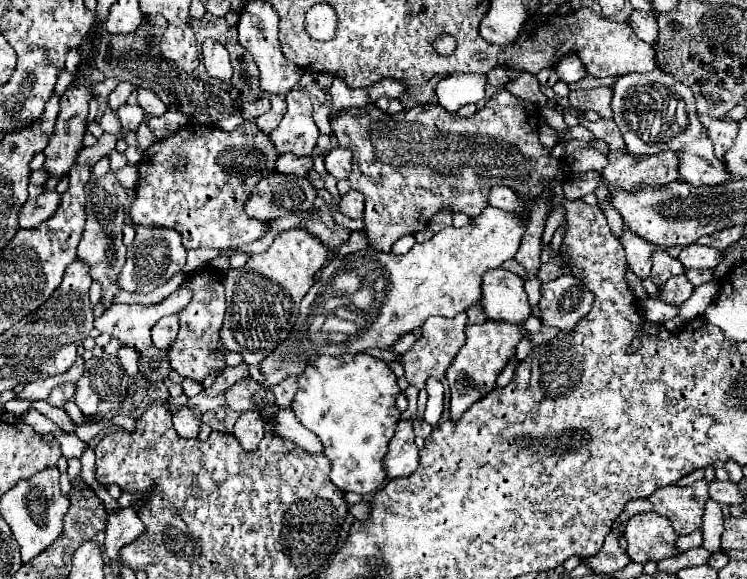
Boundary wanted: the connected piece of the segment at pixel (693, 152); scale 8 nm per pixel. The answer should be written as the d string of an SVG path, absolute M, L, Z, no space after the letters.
M653 69L651 73L629 73L613 85L613 121L619 125L629 155L657 155L661 151L679 151L681 179L695 187L715 187L731 179L723 163L713 155L713 145L697 119L695 99L687 85L675 81L669 73Z

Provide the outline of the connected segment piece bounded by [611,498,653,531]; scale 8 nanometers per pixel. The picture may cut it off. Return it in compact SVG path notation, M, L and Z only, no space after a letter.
M636 499L627 503L625 510L617 517L614 521L611 531L616 530L616 528L621 524L626 524L631 517L636 515L637 513L643 513L652 511L653 506L650 501L647 499Z

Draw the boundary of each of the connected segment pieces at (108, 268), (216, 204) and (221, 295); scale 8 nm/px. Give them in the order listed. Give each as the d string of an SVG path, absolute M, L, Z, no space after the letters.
M107 173L105 177L99 177L99 179L91 179L87 183L85 191L87 191L87 201L85 201L87 223L85 223L85 231L83 231L83 237L77 247L77 259L83 259L83 263L89 265L91 279L101 283L99 305L109 309L113 305L115 295L121 293L121 287L117 285L117 281L121 277L121 269L123 269L125 255L127 255L127 247L123 243L127 193L111 173Z
M245 121L231 133L207 125L185 125L143 153L137 165L137 197L129 217L133 223L177 229L183 235L185 249L239 249L265 231L263 221L249 219L243 213L243 203L257 181L275 171L277 157L271 139L253 121Z
M197 269L195 273L187 273L183 277L183 283L179 289L193 291L191 303L177 313L179 317L179 331L173 341L173 345L167 349L167 363L169 367L179 373L181 377L191 377L197 381L203 381L213 371L223 371L225 365L225 353L221 349L221 327L225 317L225 287L223 287L223 275L219 271L211 269Z

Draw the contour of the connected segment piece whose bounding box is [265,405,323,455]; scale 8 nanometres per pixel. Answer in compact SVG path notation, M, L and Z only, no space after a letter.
M275 405L275 419L277 419L277 425L275 427L267 427L265 425L265 433L273 433L277 437L283 437L283 439L289 439L293 441L295 445L299 445L303 451L307 453L315 453L315 455L321 455L323 453L323 445L319 443L319 439L315 439L315 435L311 435L311 431L307 431L297 419L295 419L295 413L291 407L279 407Z

